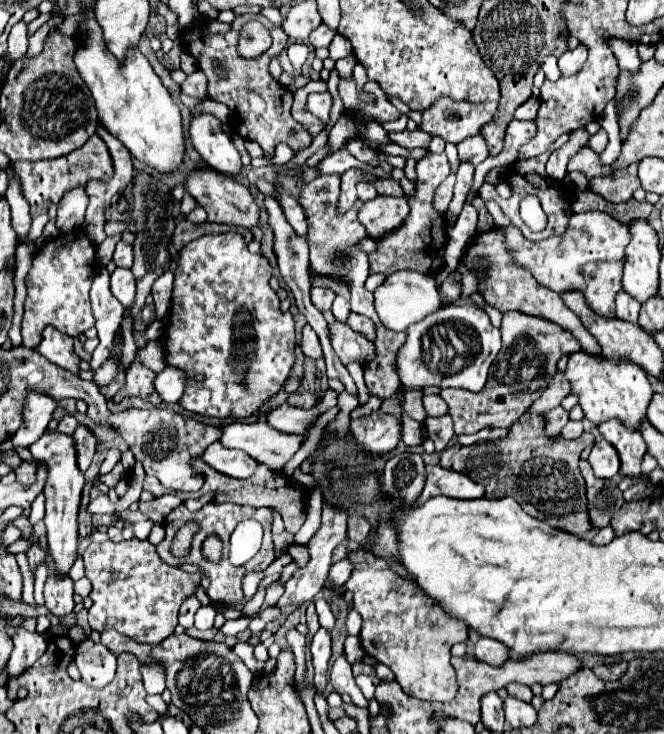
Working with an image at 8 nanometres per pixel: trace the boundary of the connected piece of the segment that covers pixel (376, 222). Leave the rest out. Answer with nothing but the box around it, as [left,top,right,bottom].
[358,196,410,238]

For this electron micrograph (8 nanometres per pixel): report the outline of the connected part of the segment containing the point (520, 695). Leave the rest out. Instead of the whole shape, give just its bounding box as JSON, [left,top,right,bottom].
[506,684,532,702]

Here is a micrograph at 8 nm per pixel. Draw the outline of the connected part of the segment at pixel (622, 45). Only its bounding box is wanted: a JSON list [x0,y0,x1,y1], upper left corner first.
[610,40,642,72]

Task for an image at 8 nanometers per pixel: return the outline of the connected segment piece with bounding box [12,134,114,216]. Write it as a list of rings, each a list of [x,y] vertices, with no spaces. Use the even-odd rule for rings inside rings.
[[[94,134],[92,138],[88,138],[88,142],[66,156],[54,158],[54,160],[38,160],[38,162],[14,162],[12,164],[16,176],[22,182],[22,194],[26,200],[32,202],[30,206],[30,214],[32,216],[40,216],[40,214],[48,214],[48,208],[52,206],[52,200],[60,200],[66,192],[78,188],[78,186],[86,186],[90,180],[102,180],[108,182],[114,176],[114,162],[112,156],[108,152],[108,146],[104,144],[104,140]],[[34,200],[40,200],[38,204],[34,204]]]

